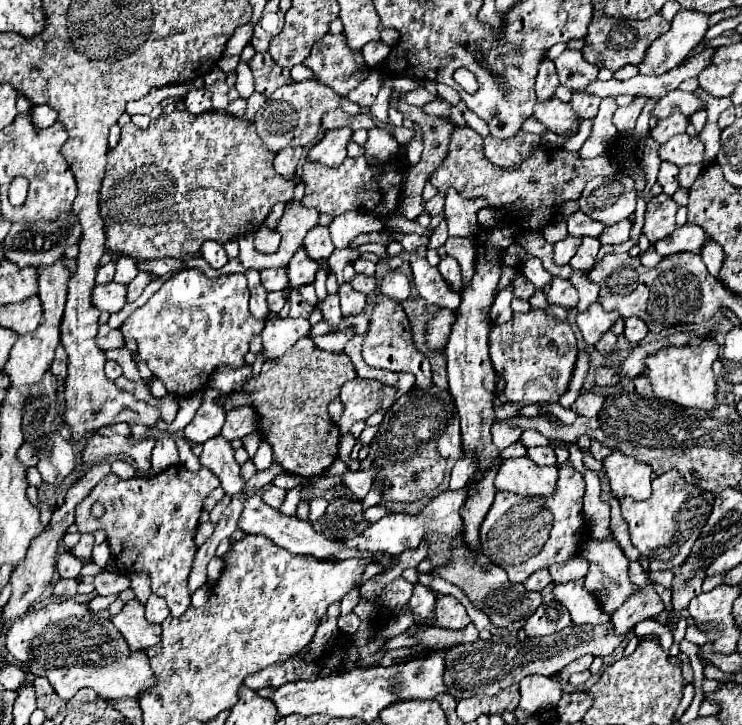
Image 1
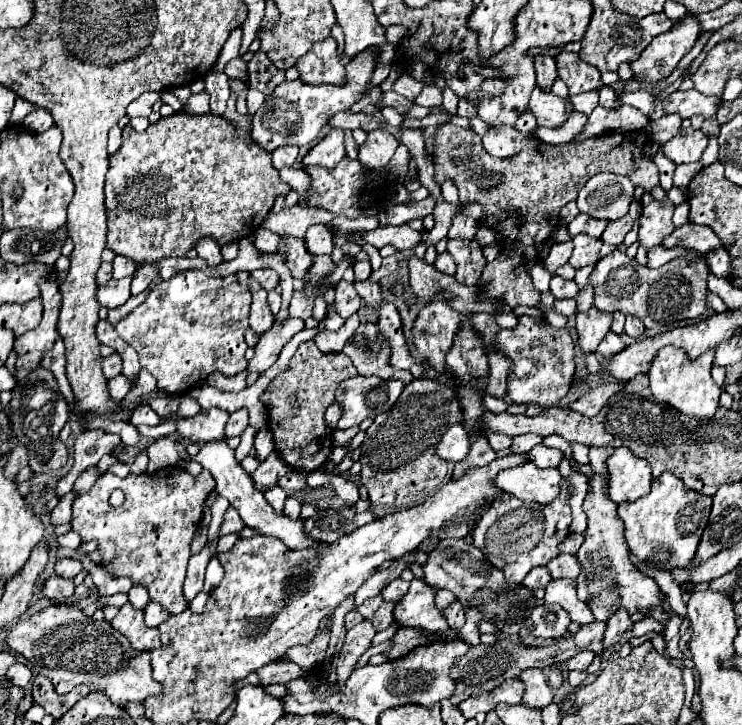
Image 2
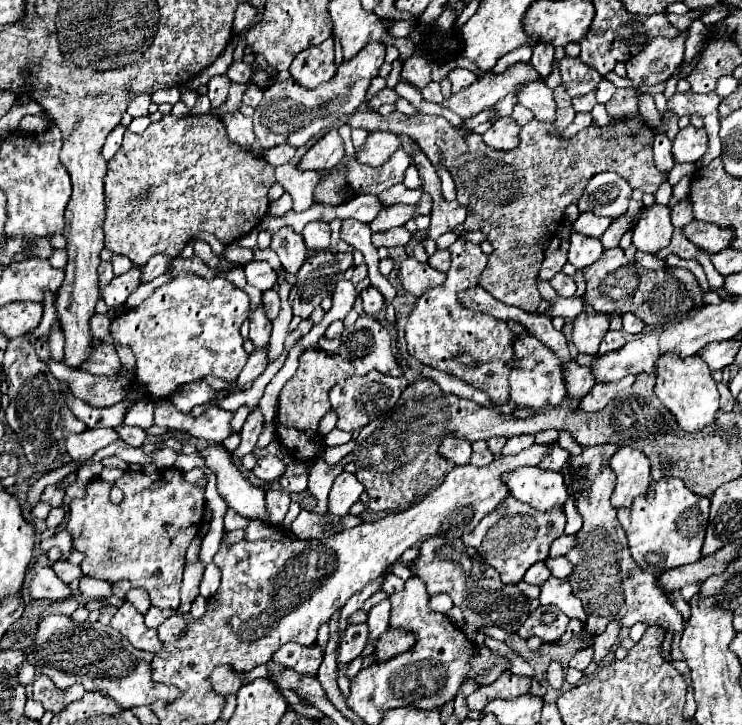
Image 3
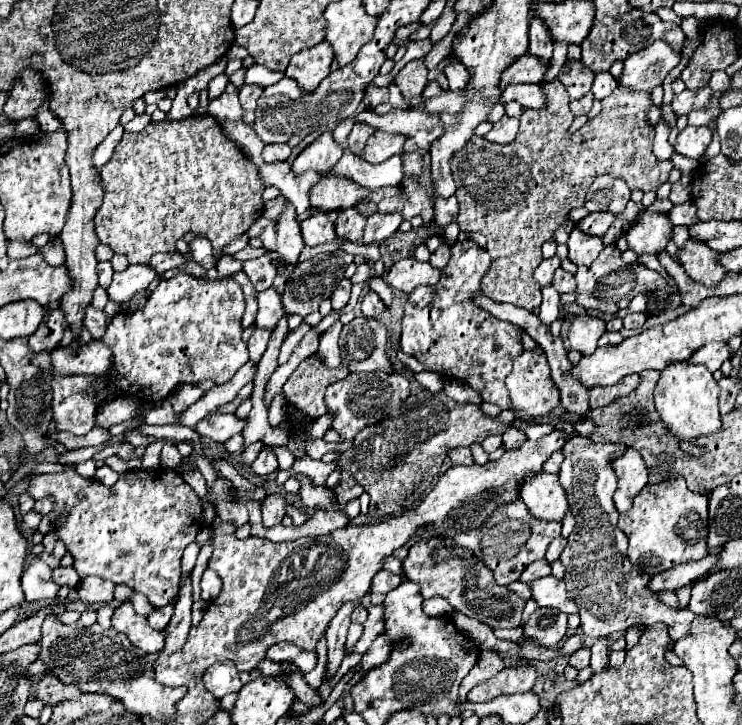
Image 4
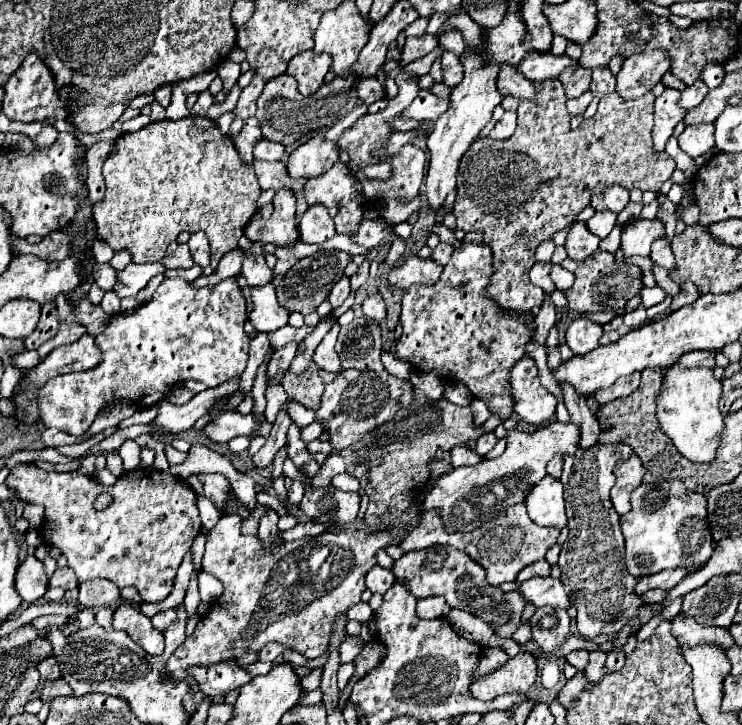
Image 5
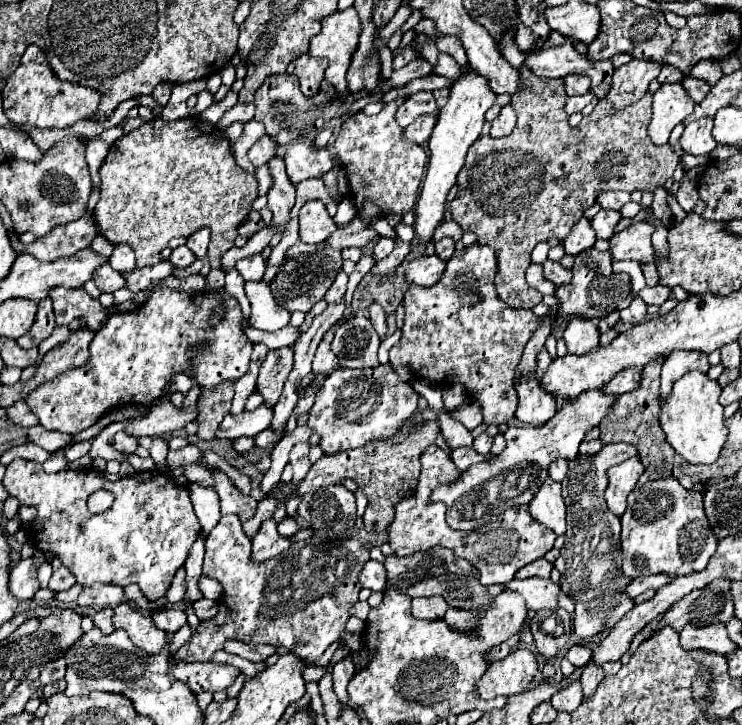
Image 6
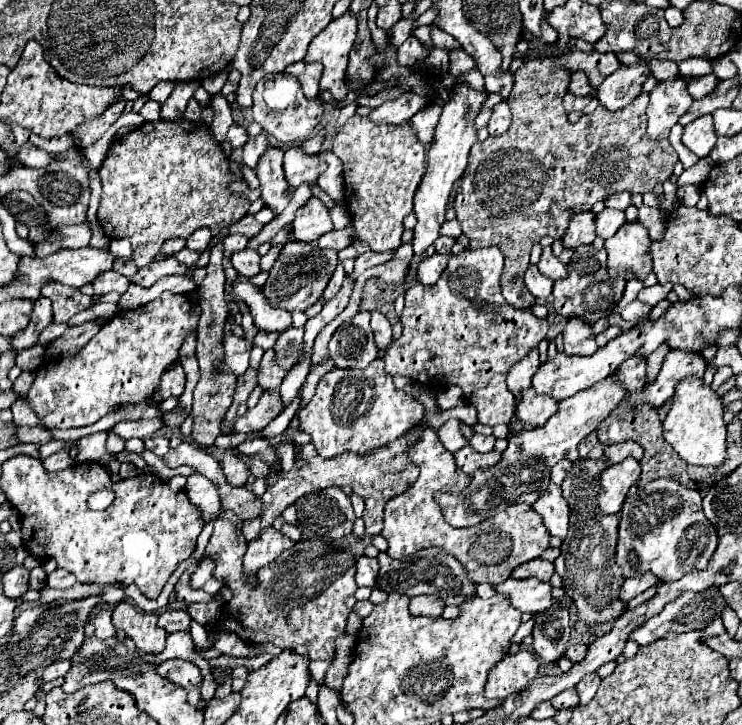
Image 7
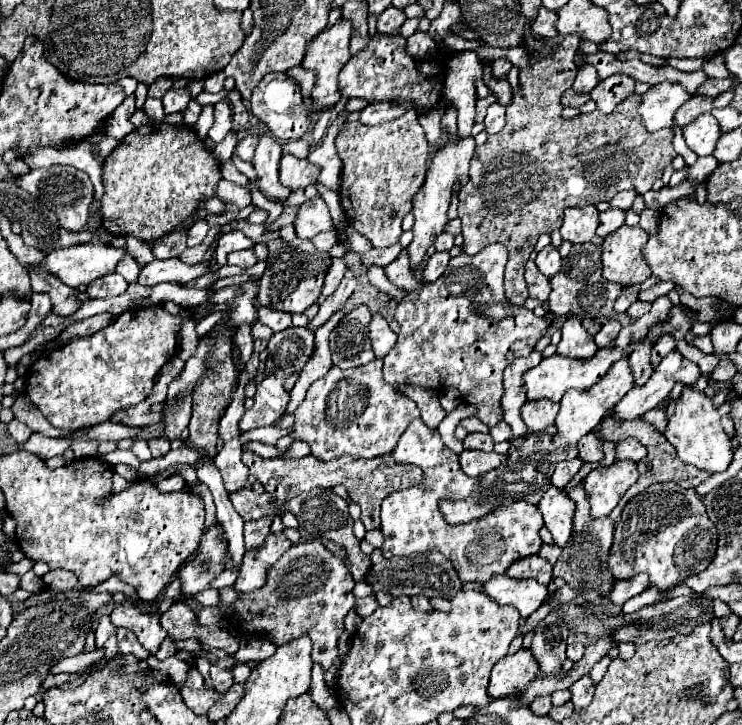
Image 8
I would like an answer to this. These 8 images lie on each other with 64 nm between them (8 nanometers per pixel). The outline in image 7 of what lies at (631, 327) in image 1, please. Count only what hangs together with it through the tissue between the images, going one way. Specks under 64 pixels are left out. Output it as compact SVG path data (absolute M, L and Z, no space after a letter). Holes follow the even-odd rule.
M634 300L632 304L628 304L622 312L620 312L620 316L624 318L624 320L628 320L628 322L638 322L638 320L642 320L642 318L646 318L650 314L650 306L648 304L644 304L644 302L640 302L640 300Z

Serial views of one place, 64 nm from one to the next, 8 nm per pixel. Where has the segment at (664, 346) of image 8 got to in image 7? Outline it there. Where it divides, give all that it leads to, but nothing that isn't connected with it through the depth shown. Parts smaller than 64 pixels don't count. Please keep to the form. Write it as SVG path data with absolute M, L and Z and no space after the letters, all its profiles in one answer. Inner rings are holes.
M662 346L662 350L656 350L654 354L650 354L650 358L646 358L646 366L648 366L648 372L646 372L646 384L652 384L662 368L662 360L664 356L668 354L670 350L666 350L666 346Z

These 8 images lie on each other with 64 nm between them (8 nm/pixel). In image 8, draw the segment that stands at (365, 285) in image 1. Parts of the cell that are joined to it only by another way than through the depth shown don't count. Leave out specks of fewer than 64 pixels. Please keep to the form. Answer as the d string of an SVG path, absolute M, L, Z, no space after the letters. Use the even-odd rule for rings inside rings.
M374 314L370 320L370 340L374 346L374 354L378 358L384 358L388 354L388 350L394 348L396 334L390 330L388 322L380 314Z

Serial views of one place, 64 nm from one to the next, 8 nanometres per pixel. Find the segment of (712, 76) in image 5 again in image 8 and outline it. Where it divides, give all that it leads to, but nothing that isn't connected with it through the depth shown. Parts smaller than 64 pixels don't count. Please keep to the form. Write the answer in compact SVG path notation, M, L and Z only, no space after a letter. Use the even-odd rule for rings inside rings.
M670 58L668 64L680 72L696 72L696 70L702 70L702 64L704 60L700 58Z

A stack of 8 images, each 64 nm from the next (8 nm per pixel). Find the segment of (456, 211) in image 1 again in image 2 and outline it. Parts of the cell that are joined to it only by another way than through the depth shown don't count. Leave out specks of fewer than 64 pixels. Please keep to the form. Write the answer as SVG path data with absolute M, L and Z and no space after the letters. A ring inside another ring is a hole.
M450 180L442 184L442 196L446 202L455 205L458 208L458 214L461 214L464 204L459 200L458 188ZM456 216L449 228L449 239L473 239L478 228L478 222L469 216Z

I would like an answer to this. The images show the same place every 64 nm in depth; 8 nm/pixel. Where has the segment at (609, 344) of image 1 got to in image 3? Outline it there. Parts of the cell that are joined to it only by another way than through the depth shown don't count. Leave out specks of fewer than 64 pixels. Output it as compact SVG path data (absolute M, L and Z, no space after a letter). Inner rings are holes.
M610 330L610 332L604 336L604 340L602 340L602 344L600 344L598 354L614 352L614 350L622 348L624 344L626 344L626 336L624 336L624 332L612 332L612 330Z

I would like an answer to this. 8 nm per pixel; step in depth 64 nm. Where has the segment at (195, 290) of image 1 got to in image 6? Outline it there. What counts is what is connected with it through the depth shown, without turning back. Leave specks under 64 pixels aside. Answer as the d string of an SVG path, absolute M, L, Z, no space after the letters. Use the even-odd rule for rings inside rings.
M160 288L156 290L138 310L132 312L114 312L110 314L106 326L96 332L92 344L90 344L90 360L82 368L66 370L64 374L56 376L54 380L42 384L34 392L28 394L26 404L30 410L38 416L40 424L46 430L58 430L76 436L78 432L90 428L96 424L106 412L120 404L134 404L134 406L150 406L154 400L164 396L166 384L176 374L188 374L198 380L202 388L216 388L224 380L236 382L242 374L246 374L250 364L250 352L252 342L246 338L242 330L242 308L238 300L222 292L178 292L172 288ZM216 306L224 306L224 316L218 320L216 326L212 326L210 316Z

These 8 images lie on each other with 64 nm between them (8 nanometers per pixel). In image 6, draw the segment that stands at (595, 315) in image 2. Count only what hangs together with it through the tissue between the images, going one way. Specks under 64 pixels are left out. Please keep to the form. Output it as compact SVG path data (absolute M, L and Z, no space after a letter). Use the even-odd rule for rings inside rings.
M574 318L568 324L568 328L564 330L564 340L566 340L566 346L568 346L570 354L582 356L582 354L588 354L590 350L594 350L598 346L600 330L598 330L596 322L592 322L592 320Z

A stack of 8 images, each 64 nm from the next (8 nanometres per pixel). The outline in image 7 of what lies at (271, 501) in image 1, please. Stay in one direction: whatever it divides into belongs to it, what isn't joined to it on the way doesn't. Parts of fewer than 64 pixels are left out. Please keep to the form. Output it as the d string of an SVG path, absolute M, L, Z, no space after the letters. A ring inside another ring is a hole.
M274 526L262 530L262 534L248 544L248 552L244 556L244 570L248 574L248 580L254 582L254 574L262 566L266 566L266 562L272 562L274 558L278 558L284 550L288 550L292 546L294 546L294 542L290 538L282 536Z

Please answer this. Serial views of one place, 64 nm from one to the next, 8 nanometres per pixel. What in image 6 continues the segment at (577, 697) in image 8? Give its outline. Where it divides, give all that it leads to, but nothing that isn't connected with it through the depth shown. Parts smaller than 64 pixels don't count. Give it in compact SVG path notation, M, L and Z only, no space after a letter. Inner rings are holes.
M588 664L586 670L584 670L582 676L580 676L582 688L584 688L584 696L590 696L590 694L596 690L596 686L602 682L602 678L604 678L602 666L598 666L598 664Z

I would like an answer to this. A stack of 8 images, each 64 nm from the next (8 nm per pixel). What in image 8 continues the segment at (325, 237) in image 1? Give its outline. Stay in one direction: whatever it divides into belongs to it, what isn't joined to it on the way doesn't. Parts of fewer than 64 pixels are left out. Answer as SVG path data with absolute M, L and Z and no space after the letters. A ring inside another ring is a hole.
M320 196L306 200L296 214L296 236L298 238L314 238L316 234L332 228L332 218L328 214L328 206Z

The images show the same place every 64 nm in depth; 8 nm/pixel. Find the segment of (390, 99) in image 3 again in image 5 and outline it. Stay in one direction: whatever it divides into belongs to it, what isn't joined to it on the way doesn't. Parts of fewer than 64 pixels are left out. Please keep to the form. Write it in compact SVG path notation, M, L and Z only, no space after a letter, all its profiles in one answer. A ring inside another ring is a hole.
M366 78L366 82L358 82L358 98L366 106L370 106L370 104L386 98L386 90L378 82L378 78Z

